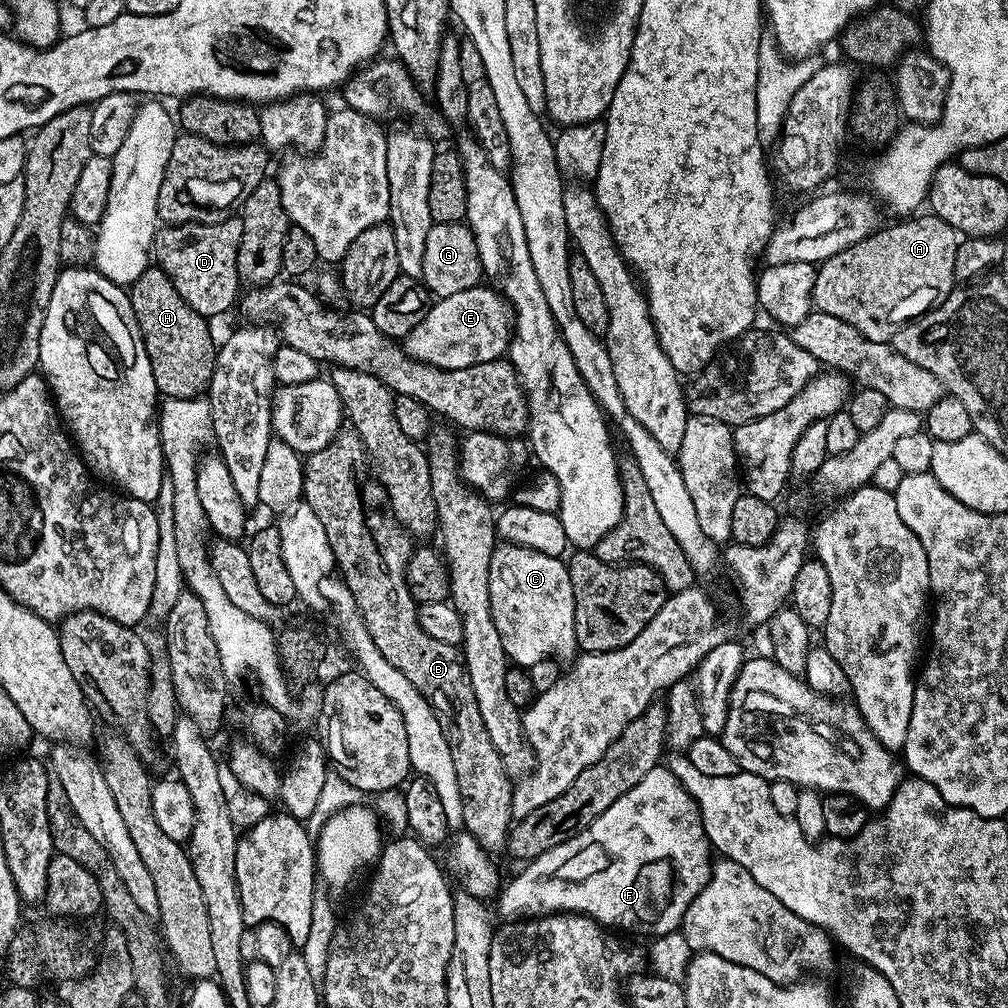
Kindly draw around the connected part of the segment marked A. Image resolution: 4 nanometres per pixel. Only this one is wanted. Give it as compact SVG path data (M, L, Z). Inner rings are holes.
M931 214L920 215L901 219L896 222L900 224L892 224L889 228L881 227L864 240L823 261L816 269L816 281L812 291L815 311L834 314L834 318L850 322L850 326L866 334L866 338L887 344L902 325L926 315L932 308L937 308L952 293L957 283L954 254L958 254L961 237L950 226L950 222L942 222L942 218Z

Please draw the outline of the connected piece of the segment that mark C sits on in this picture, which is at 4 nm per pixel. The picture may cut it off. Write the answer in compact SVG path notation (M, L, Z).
M497 543L492 552L490 566L490 610L498 634L502 634L504 653L513 665L530 670L534 662L549 658L557 661L571 661L577 655L578 645L574 630L574 586L570 586L567 563L561 557L542 554L533 548L523 548L520 544Z

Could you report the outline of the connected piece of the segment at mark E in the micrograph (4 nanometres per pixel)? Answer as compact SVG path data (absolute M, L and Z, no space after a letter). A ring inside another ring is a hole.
M477 286L458 290L458 294L439 297L425 311L422 322L418 322L418 326L414 326L414 330L410 330L410 334L403 337L402 347L412 359L421 360L423 364L446 370L462 370L466 366L501 359L507 353L508 346L512 342L513 331L514 320L510 315L508 301L491 286Z

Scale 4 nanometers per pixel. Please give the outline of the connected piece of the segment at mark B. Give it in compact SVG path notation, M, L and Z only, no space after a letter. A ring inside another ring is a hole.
M346 430L340 433L333 443L303 461L304 465L304 495L303 503L309 504L318 514L322 526L326 526L326 538L330 542L332 559L345 586L354 594L354 602L362 614L362 622L366 622L366 630L370 630L370 638L374 638L374 646L382 650L382 658L386 658L390 666L395 666L406 675L419 692L431 703L439 725L442 726L446 740L450 744L450 754L453 755L454 772L458 777L458 788L462 794L463 831L469 832L478 840L489 854L503 849L508 842L508 830L514 819L511 812L513 783L505 773L501 756L494 748L490 734L486 731L477 699L474 697L468 671L465 668L463 651L455 644L435 641L426 634L417 622L415 600L409 594L408 581L405 578L405 568L409 564L412 551L416 547L413 535L408 532L392 513L382 510L372 511L364 517L364 504L360 501L360 488L356 485L356 450L363 444L359 434ZM393 597L403 597L408 605L404 608L404 616L400 616L399 607L388 608L394 601Z

